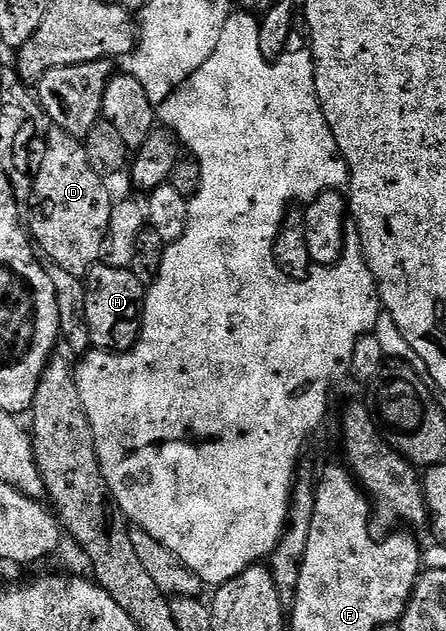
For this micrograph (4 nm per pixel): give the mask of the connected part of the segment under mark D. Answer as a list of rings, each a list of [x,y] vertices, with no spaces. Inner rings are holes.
[[[59,130],[49,131],[48,145],[30,189],[30,236],[35,247],[45,257],[48,255],[55,267],[66,270],[66,274],[87,277],[88,271],[105,255],[114,196],[104,184],[107,184],[105,177],[92,169],[84,145],[77,137]]]

